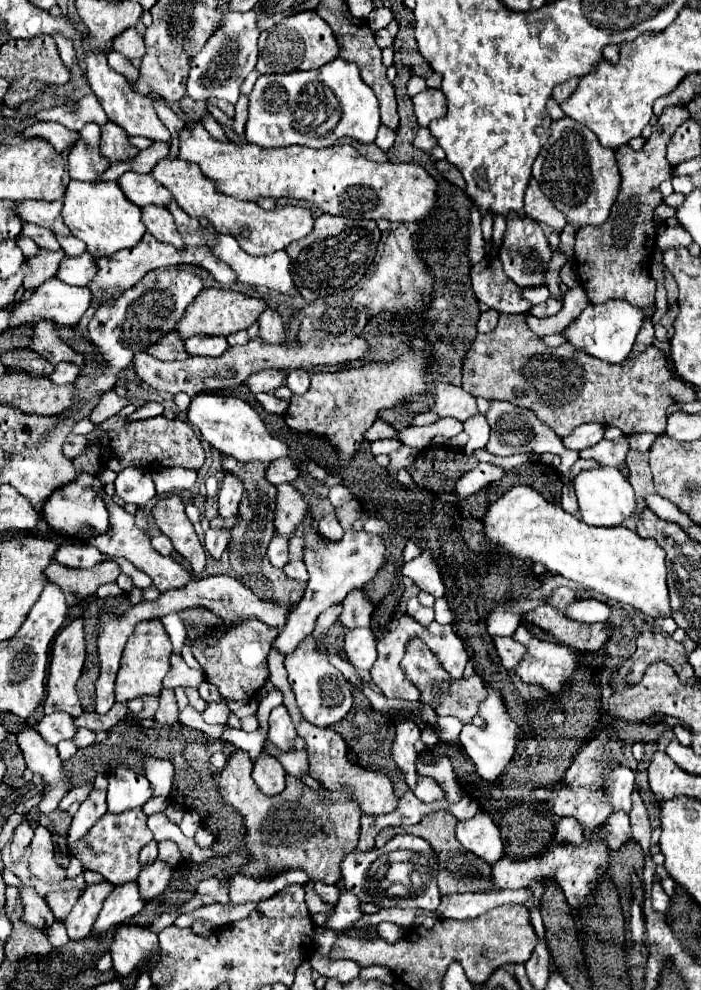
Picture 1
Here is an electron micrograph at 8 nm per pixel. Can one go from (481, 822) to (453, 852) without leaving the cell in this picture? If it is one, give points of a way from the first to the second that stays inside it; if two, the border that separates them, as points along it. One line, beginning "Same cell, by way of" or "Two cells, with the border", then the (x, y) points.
Two cells, with the border (459, 821), (455, 829), (458, 842), (467, 851), (474, 853), (479, 859), (491, 865)

